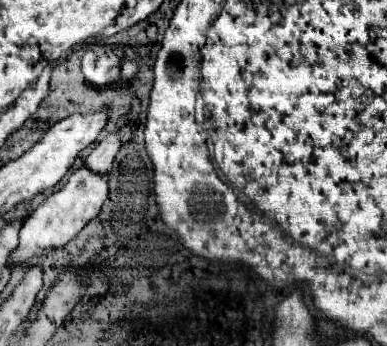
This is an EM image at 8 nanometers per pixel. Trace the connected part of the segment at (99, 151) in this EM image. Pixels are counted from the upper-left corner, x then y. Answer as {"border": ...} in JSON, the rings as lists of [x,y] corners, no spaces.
{"border":[[[105,135],[99,141],[99,145],[85,159],[85,167],[89,167],[89,171],[95,173],[95,175],[109,173],[119,147],[121,147],[121,141],[119,141],[117,135]]]}

